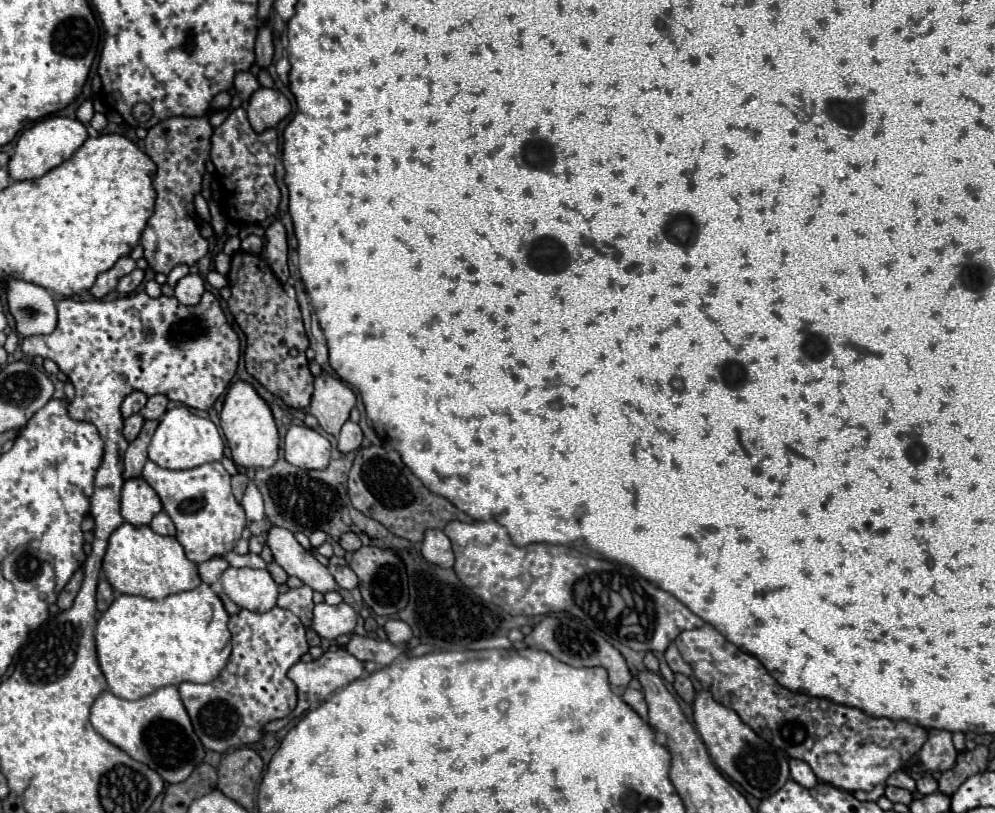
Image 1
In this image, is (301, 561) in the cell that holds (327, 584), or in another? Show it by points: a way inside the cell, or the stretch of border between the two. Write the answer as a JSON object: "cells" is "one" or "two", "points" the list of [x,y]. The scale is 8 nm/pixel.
{"cells":"one","points":[[316,570]]}

